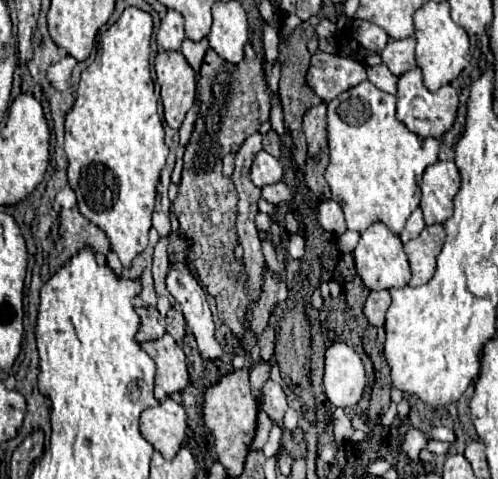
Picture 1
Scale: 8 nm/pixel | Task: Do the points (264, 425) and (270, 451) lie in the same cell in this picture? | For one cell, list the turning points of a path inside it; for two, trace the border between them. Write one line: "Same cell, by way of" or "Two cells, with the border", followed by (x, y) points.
Two cells, with the border (262, 450), (264, 448), (264, 445), (266, 444), (266, 441), (268, 441), (270, 431), (272, 431), (272, 429), (274, 428), (274, 423)

